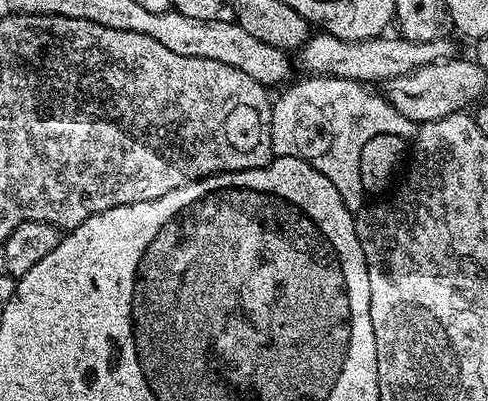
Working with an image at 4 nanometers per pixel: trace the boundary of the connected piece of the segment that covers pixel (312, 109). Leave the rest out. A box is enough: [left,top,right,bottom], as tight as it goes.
[270,75,416,214]

